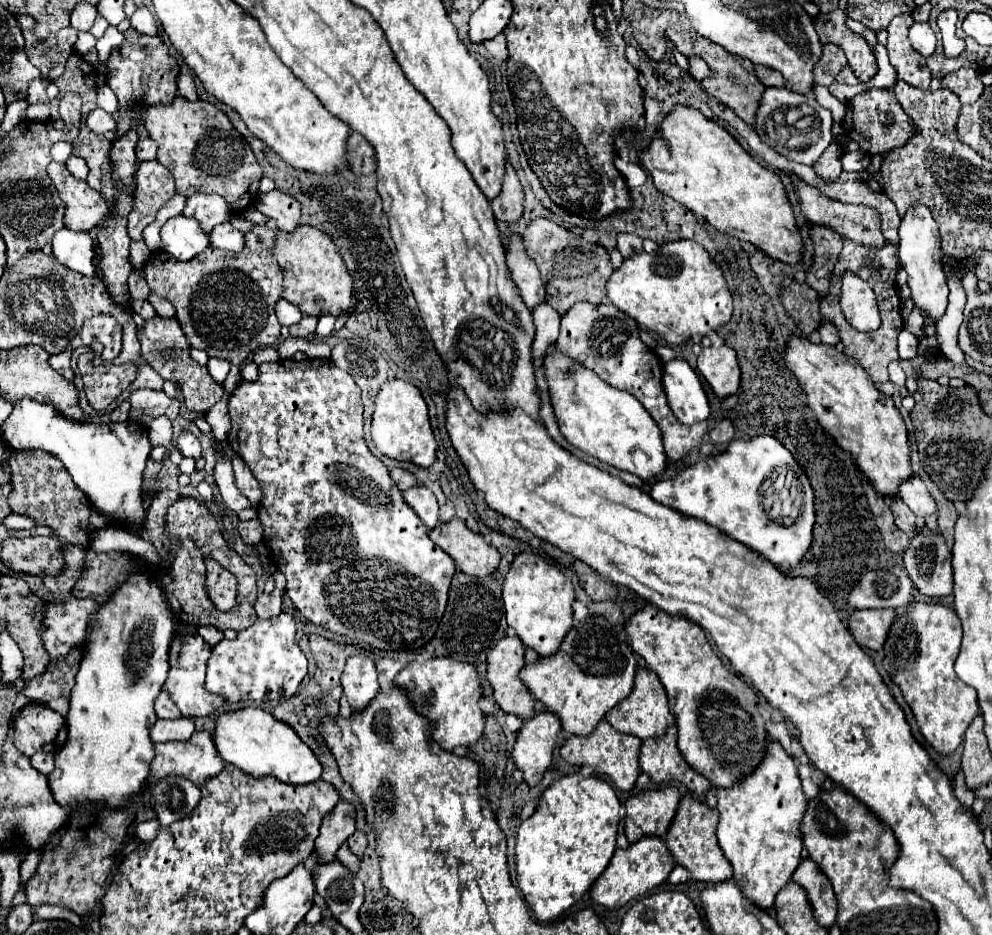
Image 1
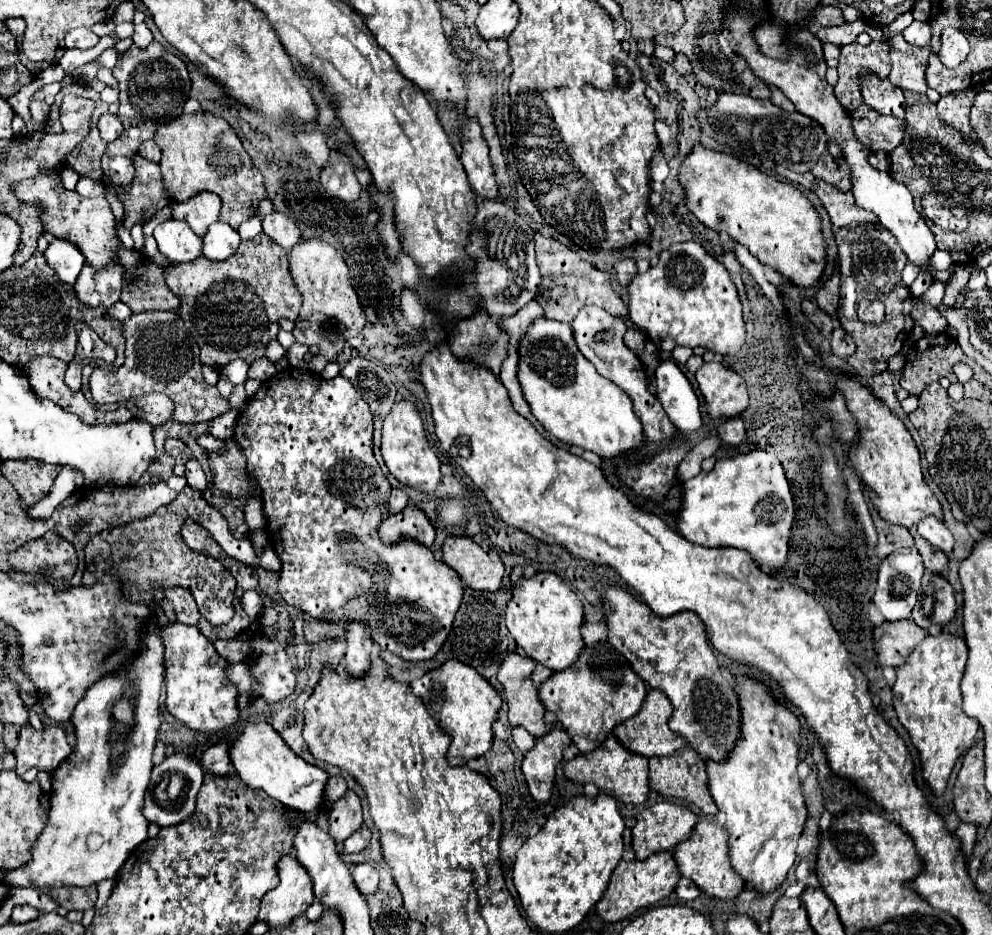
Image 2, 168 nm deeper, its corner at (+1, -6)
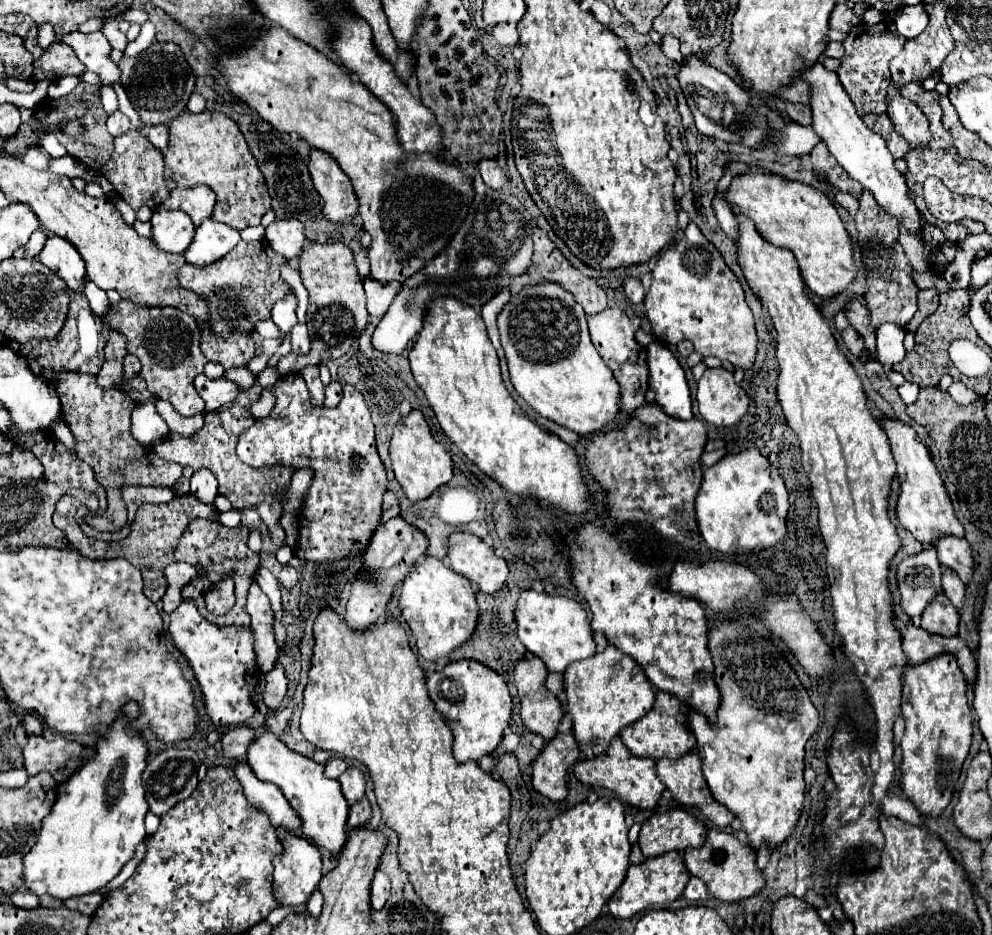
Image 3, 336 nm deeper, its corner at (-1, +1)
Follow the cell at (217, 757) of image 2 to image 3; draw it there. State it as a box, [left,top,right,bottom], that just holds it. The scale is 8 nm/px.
[221,727,255,759]

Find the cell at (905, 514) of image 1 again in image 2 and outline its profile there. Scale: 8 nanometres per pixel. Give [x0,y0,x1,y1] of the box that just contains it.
[913,532,949,574]

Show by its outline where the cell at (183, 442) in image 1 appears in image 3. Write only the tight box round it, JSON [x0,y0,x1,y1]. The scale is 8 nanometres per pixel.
[191,469,217,503]

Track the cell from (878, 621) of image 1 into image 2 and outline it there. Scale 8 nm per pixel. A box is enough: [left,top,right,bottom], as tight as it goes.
[873,620,927,666]

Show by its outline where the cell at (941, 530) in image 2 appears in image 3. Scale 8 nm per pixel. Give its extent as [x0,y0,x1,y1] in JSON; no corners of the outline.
[933,535,973,583]

